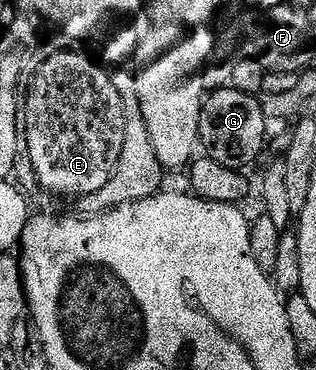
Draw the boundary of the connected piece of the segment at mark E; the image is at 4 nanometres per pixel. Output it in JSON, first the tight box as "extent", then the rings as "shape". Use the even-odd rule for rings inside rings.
{"extent":[22,51,125,199],"shape":[[[60,51],[57,55],[52,55],[36,71],[36,76],[32,79],[32,84],[28,87],[28,96],[22,99],[22,141],[28,146],[30,161],[34,165],[36,182],[41,188],[45,187],[52,195],[70,195],[72,199],[85,195],[86,193],[97,192],[105,187],[110,181],[114,169],[117,167],[118,159],[121,157],[122,145],[125,144],[125,107],[122,105],[122,95],[118,93],[117,86],[114,85],[111,74],[104,71],[98,64],[90,58],[72,51]]]}

